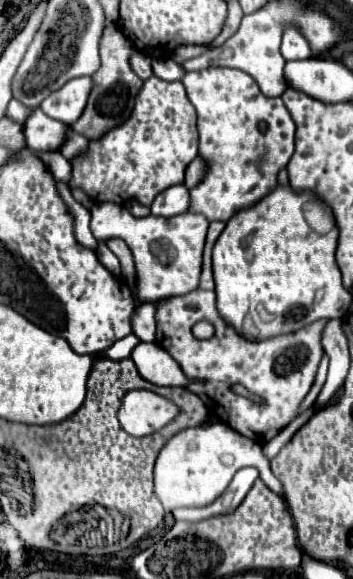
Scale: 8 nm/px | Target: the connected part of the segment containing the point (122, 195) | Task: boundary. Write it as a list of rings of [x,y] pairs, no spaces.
[[[155,76],[143,82],[135,98],[135,106],[131,116],[115,126],[113,130],[105,132],[101,138],[91,140],[87,150],[71,160],[71,180],[67,182],[71,188],[81,188],[89,198],[95,202],[115,202],[125,204],[129,200],[139,202],[143,206],[151,206],[153,198],[167,190],[169,186],[183,184],[187,164],[197,156],[197,126],[195,126],[195,108],[187,98],[185,86],[181,82],[165,82]]]

